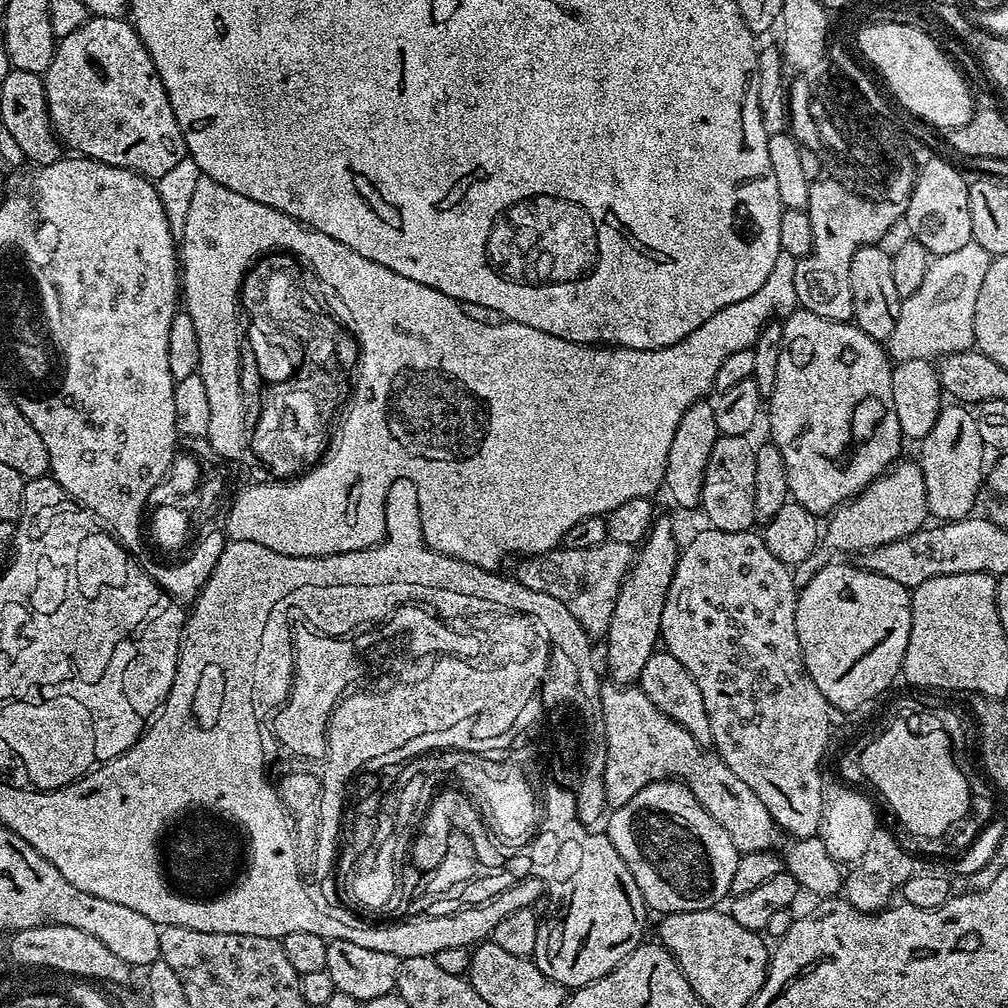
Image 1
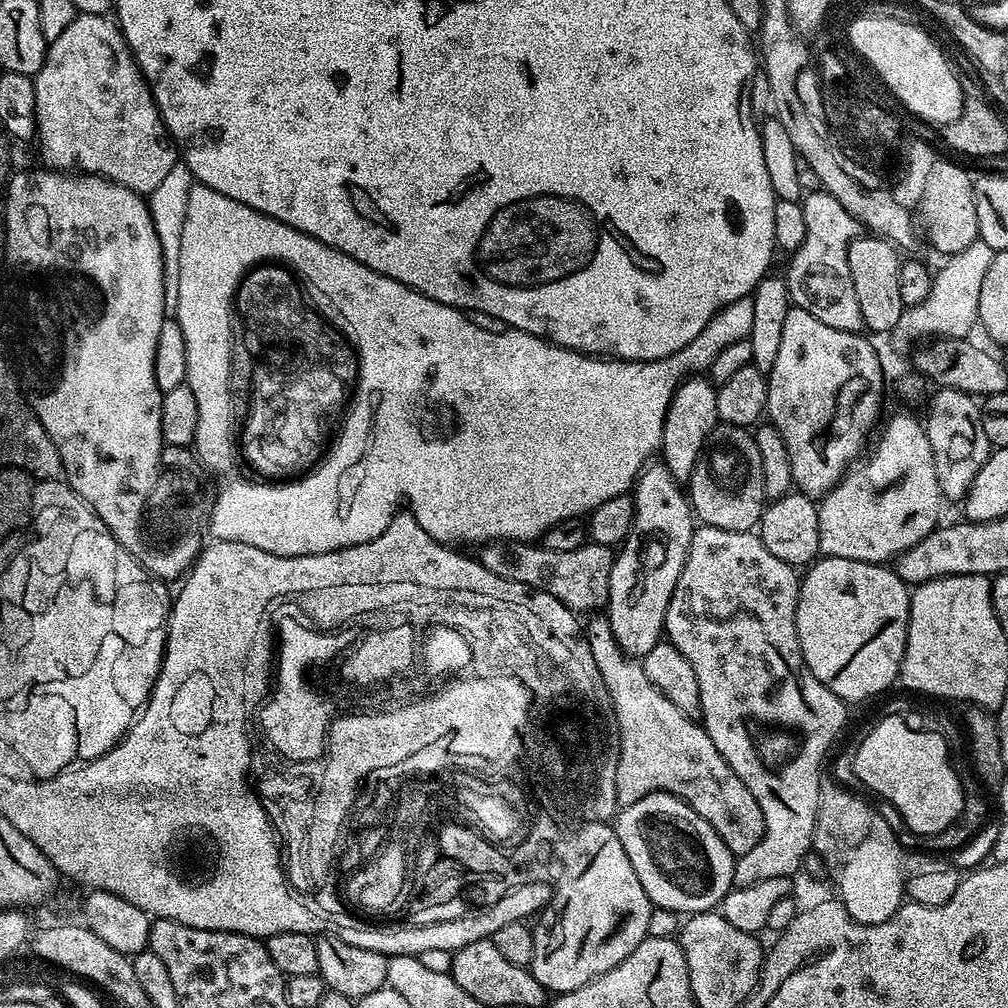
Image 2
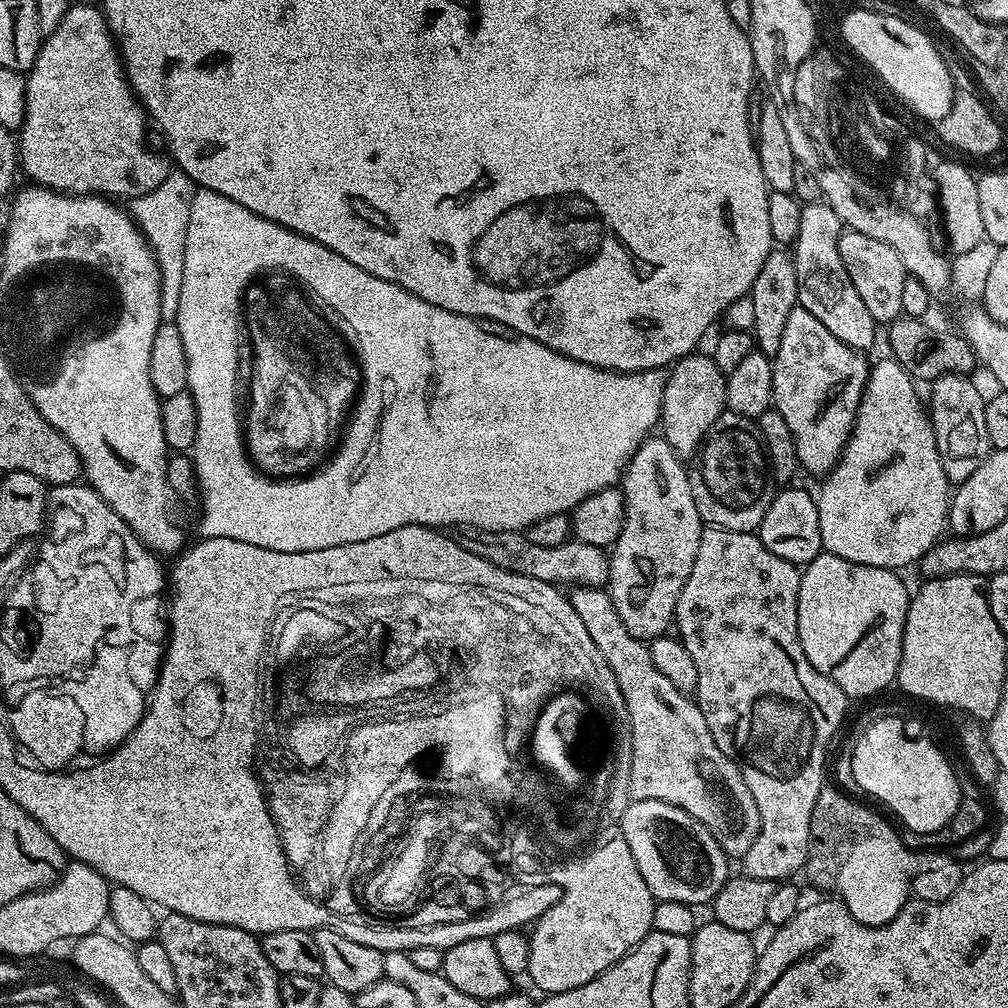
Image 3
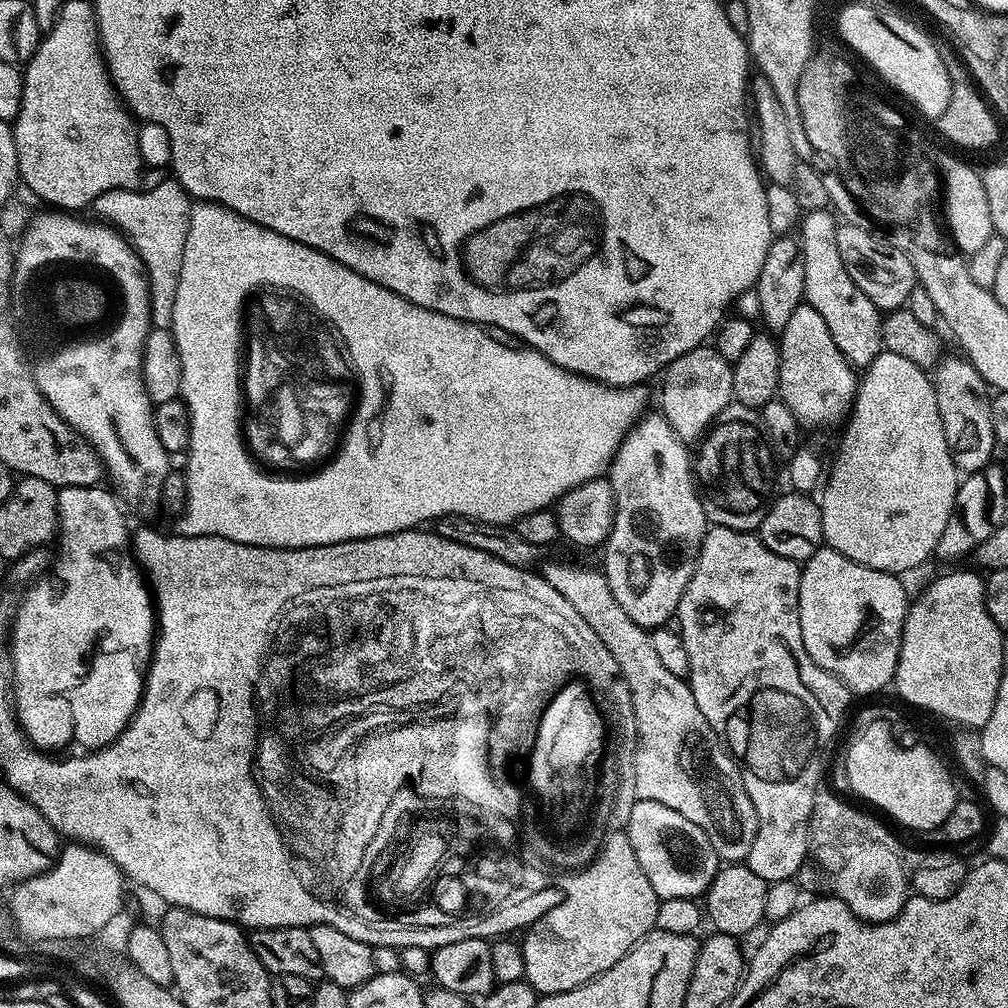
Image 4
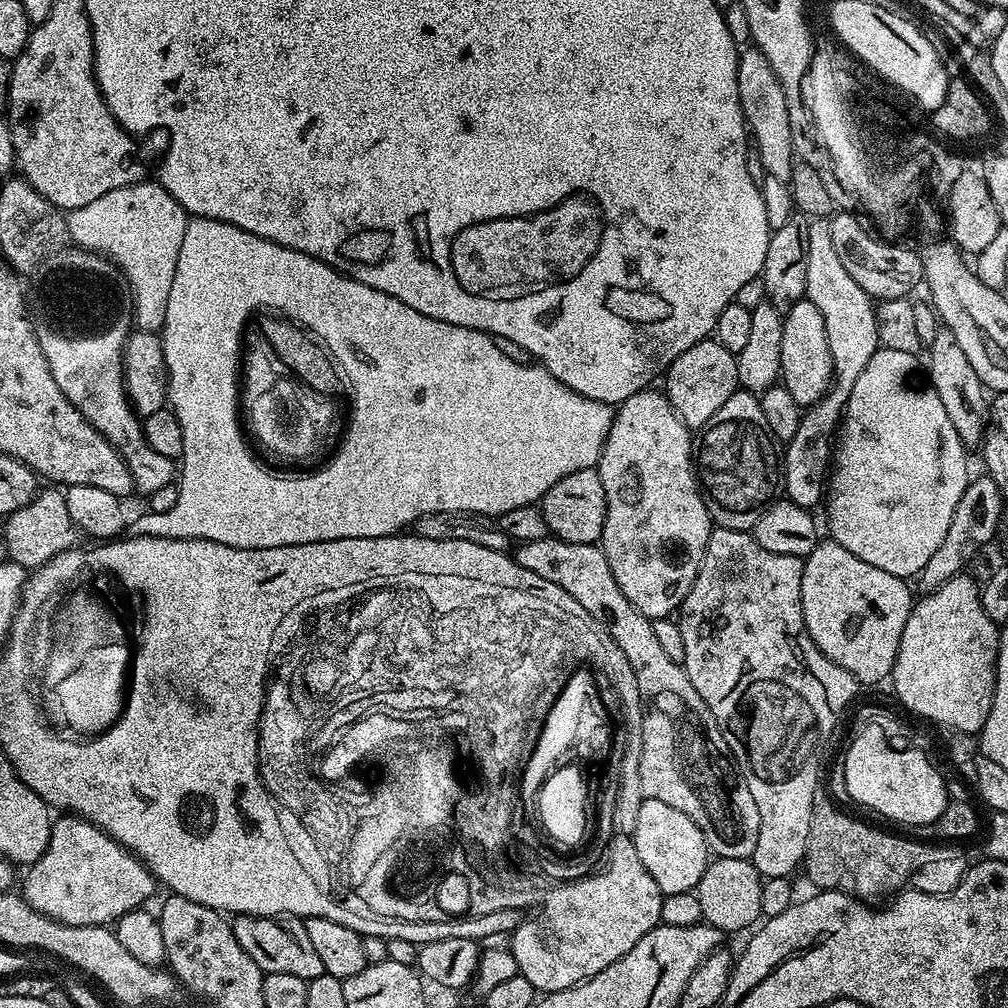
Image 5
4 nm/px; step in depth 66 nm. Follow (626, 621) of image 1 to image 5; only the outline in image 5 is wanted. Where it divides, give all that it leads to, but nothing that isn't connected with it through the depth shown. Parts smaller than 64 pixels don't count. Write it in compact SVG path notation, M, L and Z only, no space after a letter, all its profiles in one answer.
M645 390L634 394L630 398L626 398L623 404L615 409L612 425L608 431L608 441L604 443L598 465L598 471L602 478L602 490L606 490L606 502L608 503L606 506L606 522L598 544L606 554L606 562L610 562L610 570L614 574L614 582L618 582L618 590L622 590L622 594L626 594L626 598L630 602L630 606L634 606L634 610L638 610L643 616L647 616L649 620L654 621L671 617L684 603L686 594L692 589L692 584L696 581L696 575L704 561L706 546L714 525L712 515L708 513L708 508L704 505L704 494L700 491L698 477L694 471L693 433L682 422L682 418L678 418L678 414L670 406L670 402L663 391L652 391Z

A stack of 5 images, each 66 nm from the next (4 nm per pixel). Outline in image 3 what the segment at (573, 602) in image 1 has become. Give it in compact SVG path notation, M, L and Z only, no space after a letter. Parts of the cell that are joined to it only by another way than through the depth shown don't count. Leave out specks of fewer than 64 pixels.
M481 528L459 529L454 539L462 550L470 550L470 554L478 554L478 558L486 558L494 566L502 570L517 572L530 578L538 578L547 584L557 586L579 586L582 588L604 588L608 583L609 553L598 546L590 546L586 542L569 538L562 546L534 546L525 538L523 531L482 530Z

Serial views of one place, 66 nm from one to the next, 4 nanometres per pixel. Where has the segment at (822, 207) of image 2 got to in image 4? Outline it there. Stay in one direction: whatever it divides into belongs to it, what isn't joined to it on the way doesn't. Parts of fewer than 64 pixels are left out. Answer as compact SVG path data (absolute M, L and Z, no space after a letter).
M831 211L804 212L798 225L800 241L800 257L804 263L804 300L822 314L822 322L826 322L826 330L830 330L830 338L834 338L834 346L844 355L853 369L863 370L882 350L880 343L880 322L882 313L879 308L854 286L850 274L846 274L846 266L842 266L842 258L838 258L836 230L838 220Z

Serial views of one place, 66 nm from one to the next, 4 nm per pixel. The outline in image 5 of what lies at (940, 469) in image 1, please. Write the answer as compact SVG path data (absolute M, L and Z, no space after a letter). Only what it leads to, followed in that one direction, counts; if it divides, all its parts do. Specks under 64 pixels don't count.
M943 326L937 327L934 334L934 342L927 345L926 352L928 352L928 364L926 360L927 379L938 394L938 398L942 398L942 406L946 410L946 415L950 418L950 423L954 426L954 430L958 432L960 441L962 441L965 448L969 450L975 449L984 438L986 417L990 412L990 404L986 396L984 400L984 395L986 395L984 383L980 381L978 374L974 374L974 366L970 366L970 362L966 358L966 353L962 350L962 346L958 346L958 342L954 342L954 334L949 328Z

